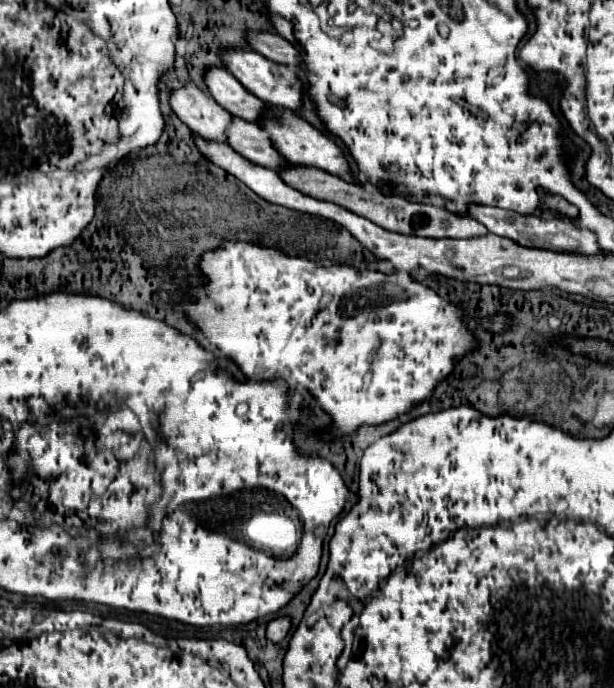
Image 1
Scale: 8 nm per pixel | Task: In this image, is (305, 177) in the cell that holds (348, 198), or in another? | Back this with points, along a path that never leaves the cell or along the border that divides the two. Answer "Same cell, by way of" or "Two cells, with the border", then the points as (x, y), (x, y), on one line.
Same cell, by way of (325, 193)

